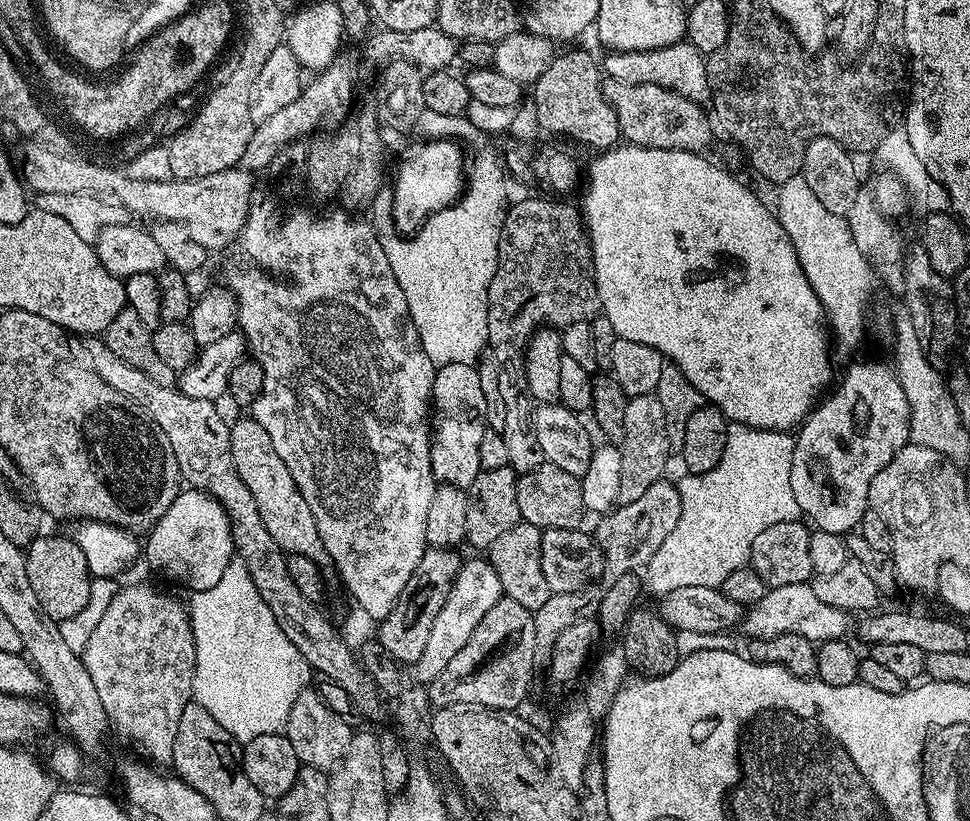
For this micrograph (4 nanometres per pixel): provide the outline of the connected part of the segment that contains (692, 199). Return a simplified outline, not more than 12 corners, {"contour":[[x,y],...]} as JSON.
{"contour":[[707,155],[588,168],[600,312],[730,422],[829,387],[820,295]]}

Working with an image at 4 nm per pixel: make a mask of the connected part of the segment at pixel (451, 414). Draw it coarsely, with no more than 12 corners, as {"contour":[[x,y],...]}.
{"contour":[[437,367],[430,466],[467,490],[484,433],[479,371]]}

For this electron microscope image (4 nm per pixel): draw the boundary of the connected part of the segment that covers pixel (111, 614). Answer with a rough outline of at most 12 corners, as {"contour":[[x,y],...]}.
{"contour":[[114,594],[82,659],[111,727],[168,766],[196,647],[180,600]]}

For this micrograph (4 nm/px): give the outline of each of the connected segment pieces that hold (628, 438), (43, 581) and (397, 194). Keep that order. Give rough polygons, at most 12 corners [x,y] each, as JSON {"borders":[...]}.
{"borders":[[[656,395],[626,406],[619,503],[664,475],[668,431]],[[41,534],[24,561],[52,620],[86,606],[94,577],[69,535]],[[457,141],[408,147],[391,217],[407,238],[463,193]]]}

